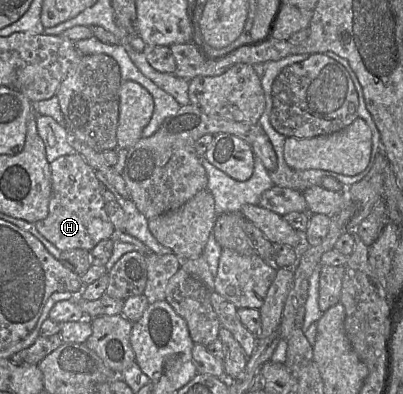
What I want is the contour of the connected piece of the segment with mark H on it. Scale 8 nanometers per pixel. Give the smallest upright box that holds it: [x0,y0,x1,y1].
[35,153,114,252]

